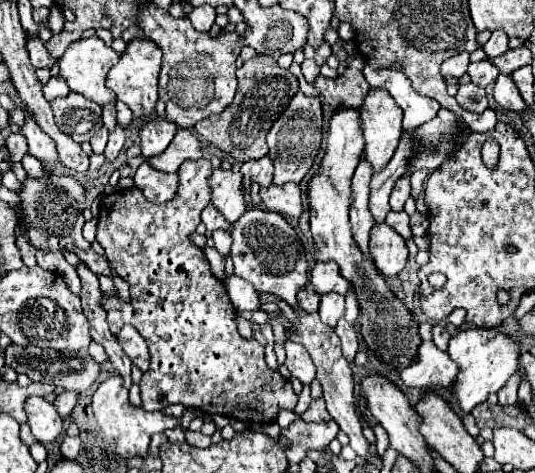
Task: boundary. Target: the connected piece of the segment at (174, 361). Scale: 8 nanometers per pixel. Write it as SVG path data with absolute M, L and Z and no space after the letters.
M198 159L198 161L184 161L178 169L178 191L174 195L174 199L170 199L168 203L150 203L144 193L138 189L138 187L132 187L132 189L124 189L124 191L116 191L112 195L106 195L102 199L102 207L100 207L100 215L98 215L98 233L96 233L96 241L106 249L106 259L108 263L112 265L112 269L128 281L130 285L130 303L124 303L120 297L102 297L102 303L104 303L104 309L108 311L108 323L110 323L110 331L116 335L122 325L132 325L146 341L148 341L148 347L150 347L150 369L144 373L142 381L140 381L140 395L142 395L142 407L146 411L160 411L160 409L166 409L168 405L172 403L182 403L186 407L196 407L198 411L204 411L204 413L222 413L222 415L228 415L228 417L234 417L234 419L242 419L242 421L256 421L256 423L270 423L276 419L278 411L280 409L294 409L298 397L294 395L292 391L292 383L288 379L284 379L278 371L272 371L268 369L266 361L264 361L264 347L258 343L258 341L248 341L244 337L240 337L238 329L236 329L236 309L226 293L226 287L220 279L216 279L210 271L210 265L202 253L202 249L192 243L190 235L196 231L198 223L200 223L200 211L210 203L210 175L212 175L212 167L210 167L210 159Z

